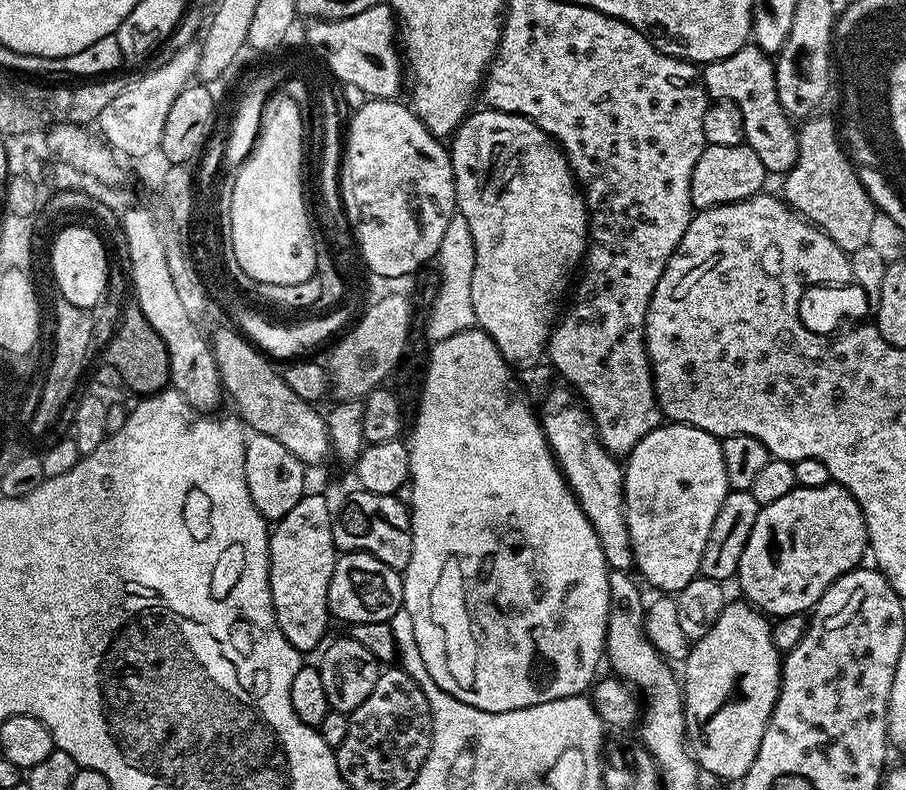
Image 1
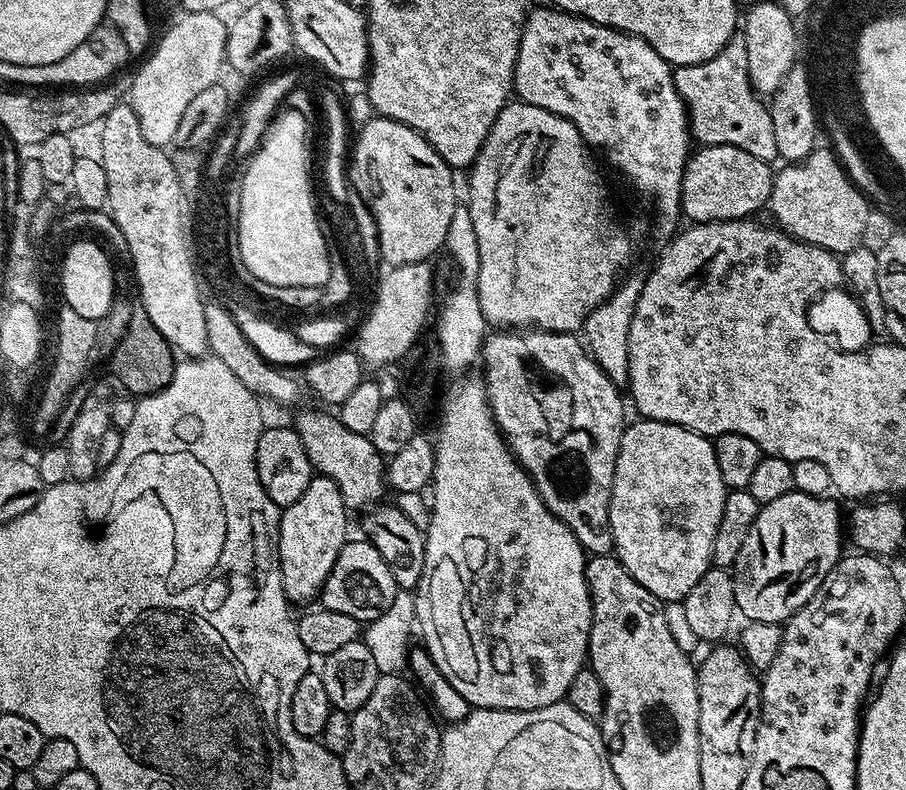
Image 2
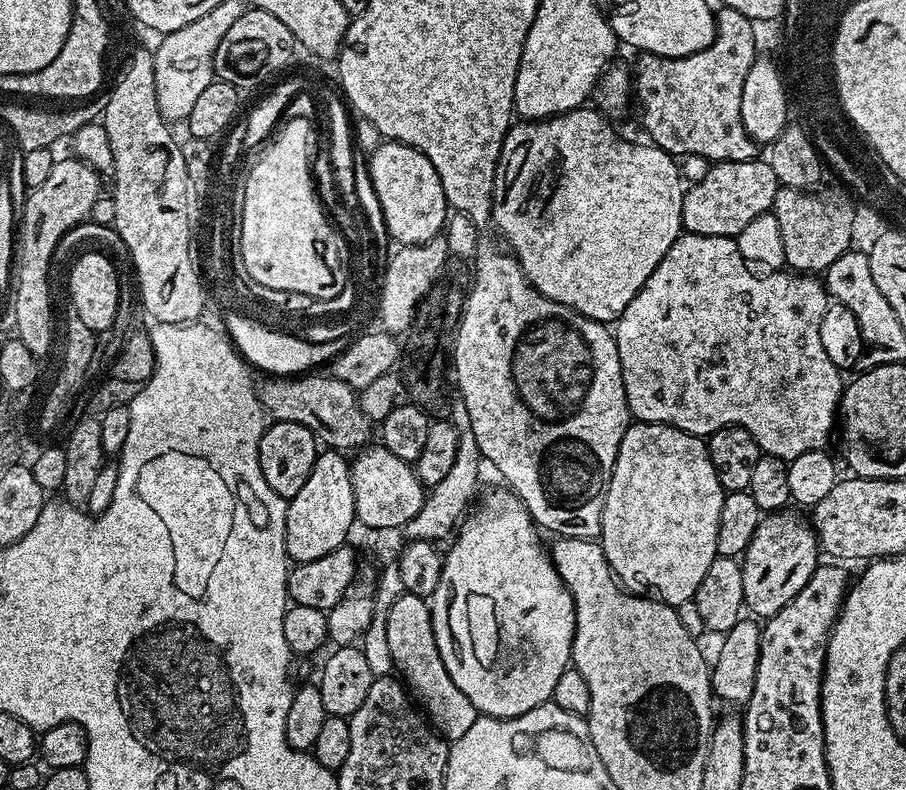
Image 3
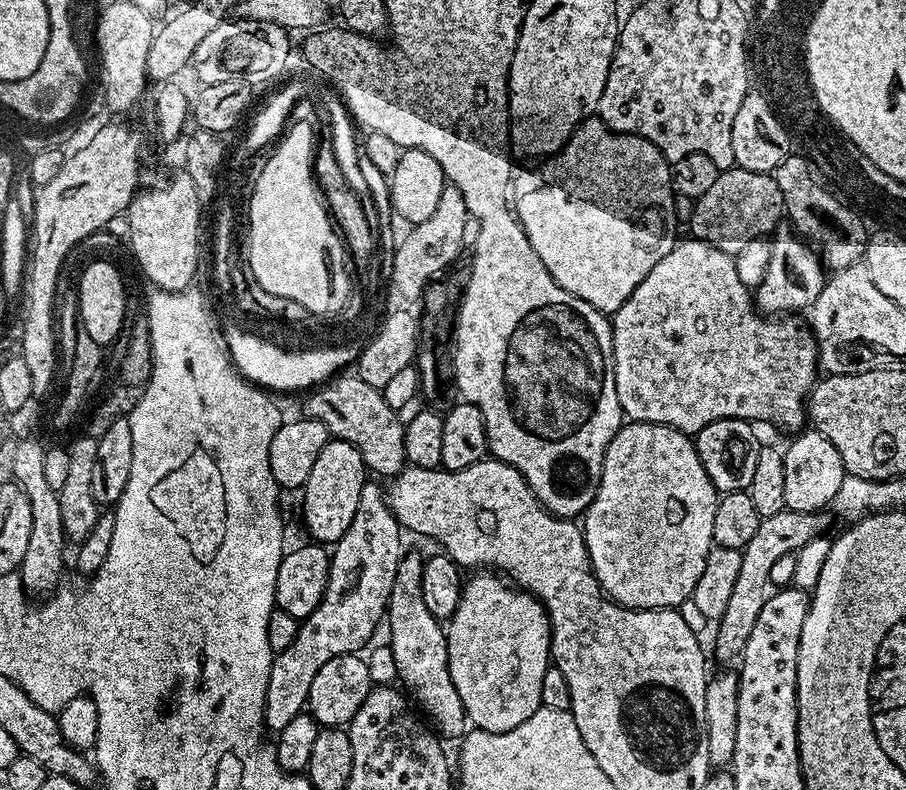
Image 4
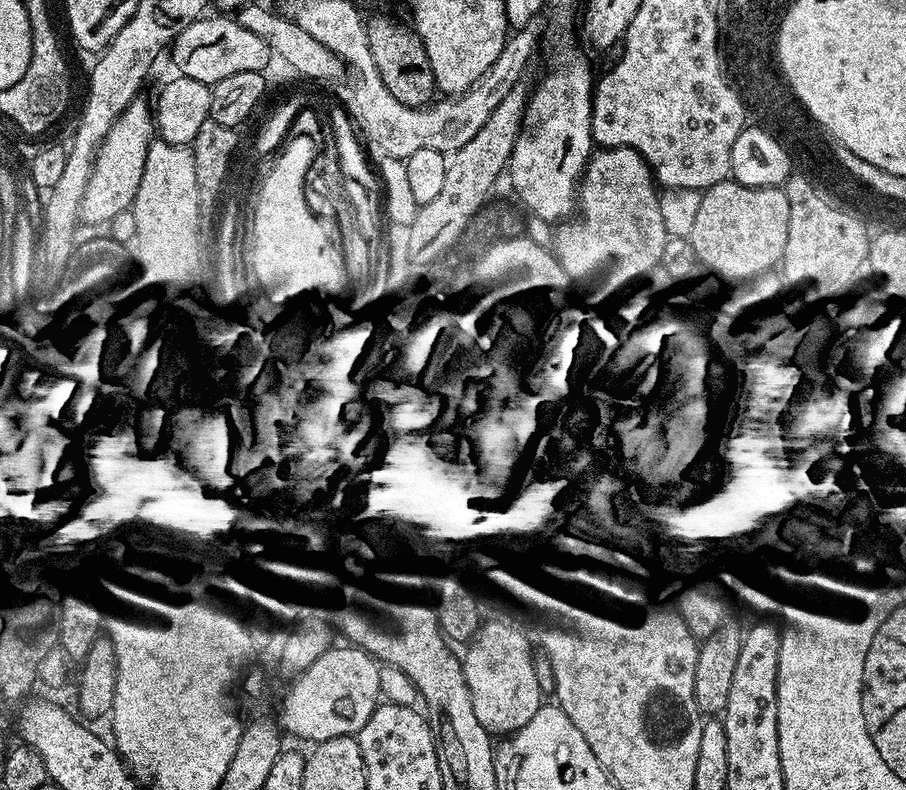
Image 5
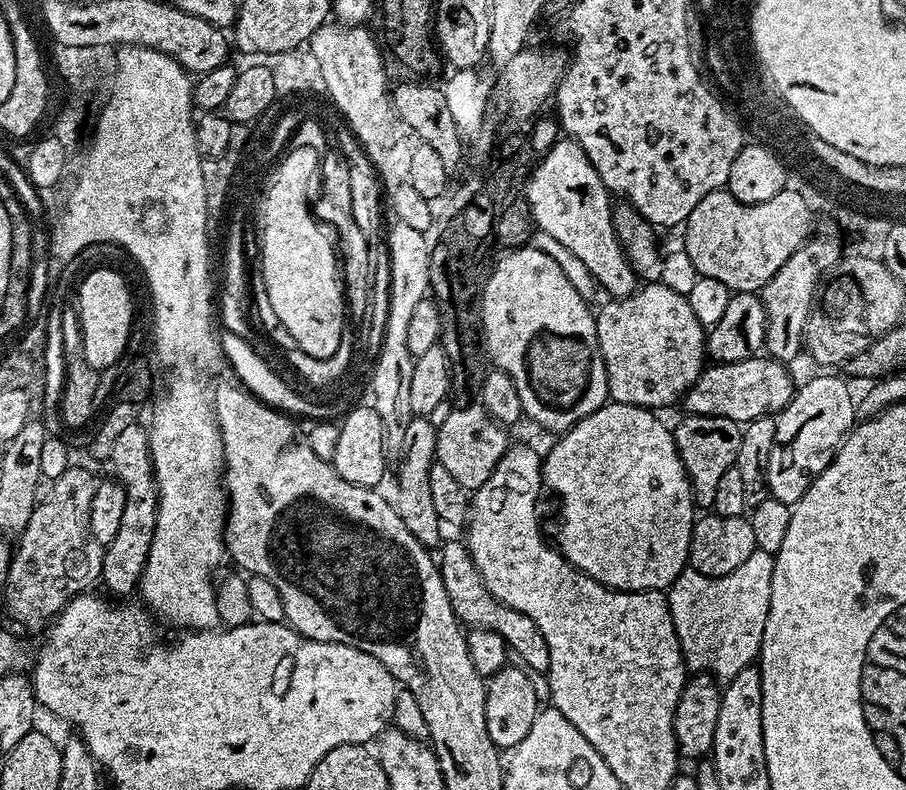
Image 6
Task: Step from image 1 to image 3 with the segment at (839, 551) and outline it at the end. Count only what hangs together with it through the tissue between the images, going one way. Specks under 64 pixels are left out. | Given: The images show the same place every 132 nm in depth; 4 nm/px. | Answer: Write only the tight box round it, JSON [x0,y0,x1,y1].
[740,510,818,618]

